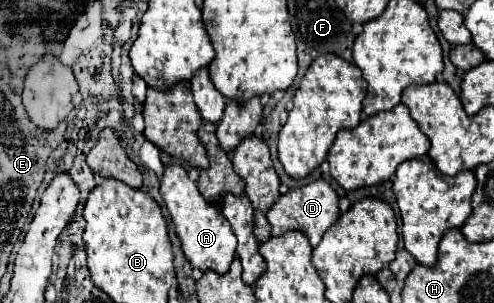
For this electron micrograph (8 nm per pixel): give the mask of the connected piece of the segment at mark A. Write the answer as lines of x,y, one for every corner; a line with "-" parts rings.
168,165
164,169
160,193
176,225
176,233
182,241
182,251
188,257
190,265
198,267
200,271
214,269
216,273
224,273
234,259
236,237
230,229
230,223
222,217
220,207
202,197
198,185
188,177
188,171
182,165

